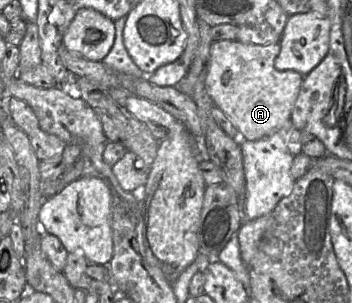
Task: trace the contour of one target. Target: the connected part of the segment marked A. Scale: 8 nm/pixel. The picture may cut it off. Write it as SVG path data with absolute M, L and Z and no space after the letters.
M235 40L216 41L211 44L209 69L205 87L215 106L219 107L238 130L241 139L256 141L273 135L291 121L304 76L297 71L278 71L274 67L280 53L278 43L271 45L245 44Z

